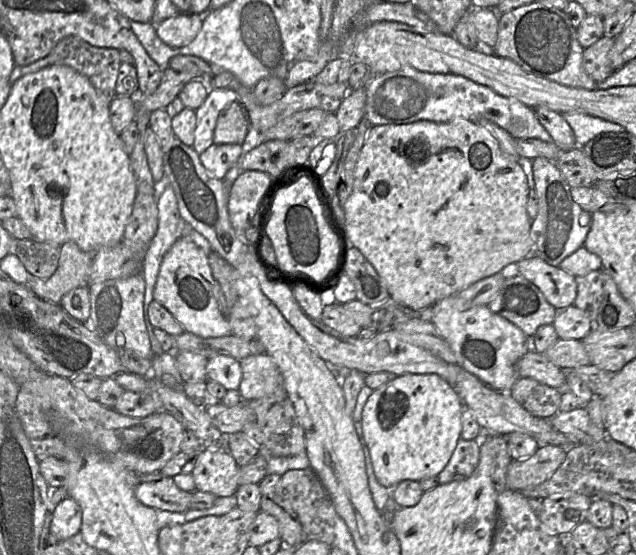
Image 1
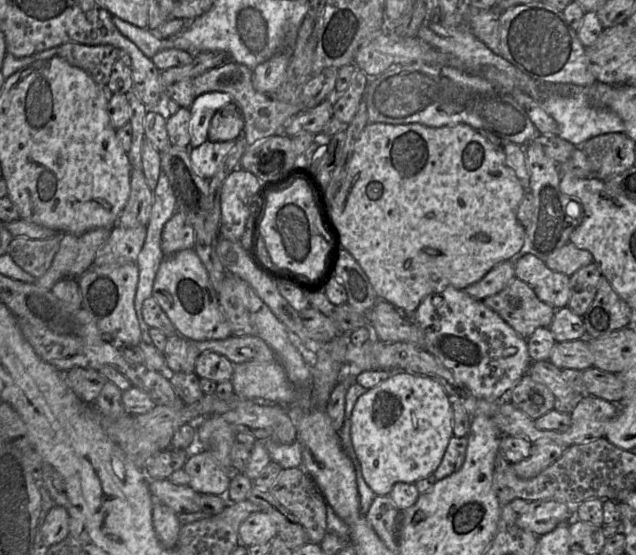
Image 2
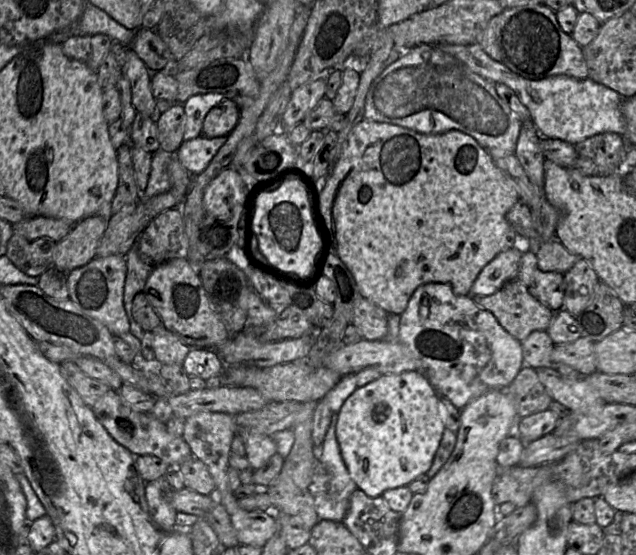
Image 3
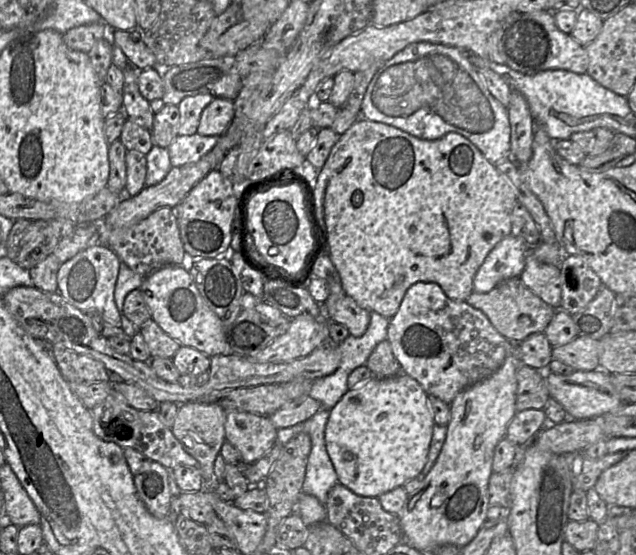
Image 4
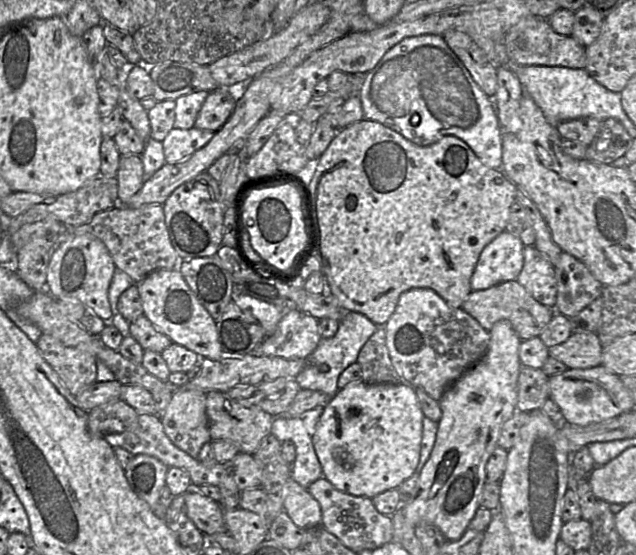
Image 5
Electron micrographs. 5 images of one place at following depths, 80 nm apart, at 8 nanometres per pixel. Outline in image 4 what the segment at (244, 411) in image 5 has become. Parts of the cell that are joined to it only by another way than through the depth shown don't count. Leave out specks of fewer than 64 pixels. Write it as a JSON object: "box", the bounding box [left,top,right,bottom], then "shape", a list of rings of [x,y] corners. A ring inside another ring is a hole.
{"box":[225,411,277,464],"shape":[[[226,411],[225,439],[240,453],[244,464],[252,464],[275,445],[277,428],[269,416],[244,411]]]}

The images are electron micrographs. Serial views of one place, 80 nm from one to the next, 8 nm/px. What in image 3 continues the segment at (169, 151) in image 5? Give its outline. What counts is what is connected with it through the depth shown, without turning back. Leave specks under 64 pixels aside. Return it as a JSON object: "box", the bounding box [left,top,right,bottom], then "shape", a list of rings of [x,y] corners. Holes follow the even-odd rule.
{"box":[175,135,227,175],"shape":[[[203,135],[184,140],[175,155],[192,175],[202,173],[226,142],[227,137],[208,138]]]}

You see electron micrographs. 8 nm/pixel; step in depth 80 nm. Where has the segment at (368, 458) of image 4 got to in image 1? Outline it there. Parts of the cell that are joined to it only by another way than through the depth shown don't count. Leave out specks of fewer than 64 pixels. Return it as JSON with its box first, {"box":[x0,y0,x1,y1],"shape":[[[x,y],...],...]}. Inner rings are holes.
{"box":[361,374,464,488],"shape":[[[404,374],[373,391],[361,419],[364,444],[369,450],[374,474],[386,488],[403,480],[421,481],[437,476],[449,462],[461,438],[464,404],[454,388],[437,374]]]}

